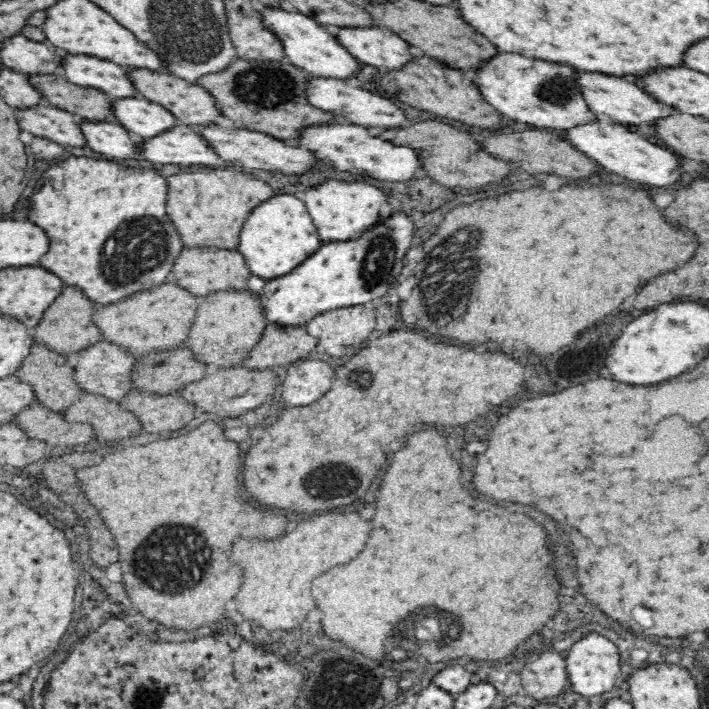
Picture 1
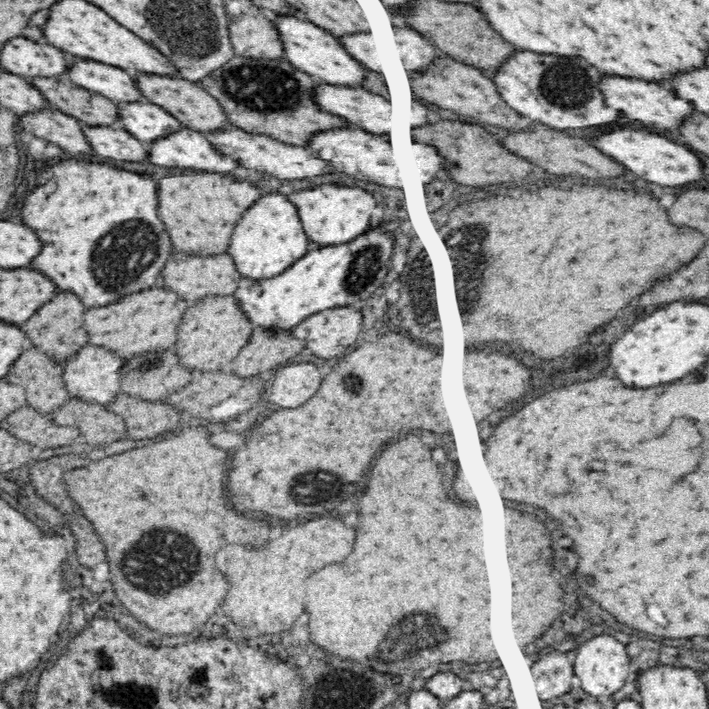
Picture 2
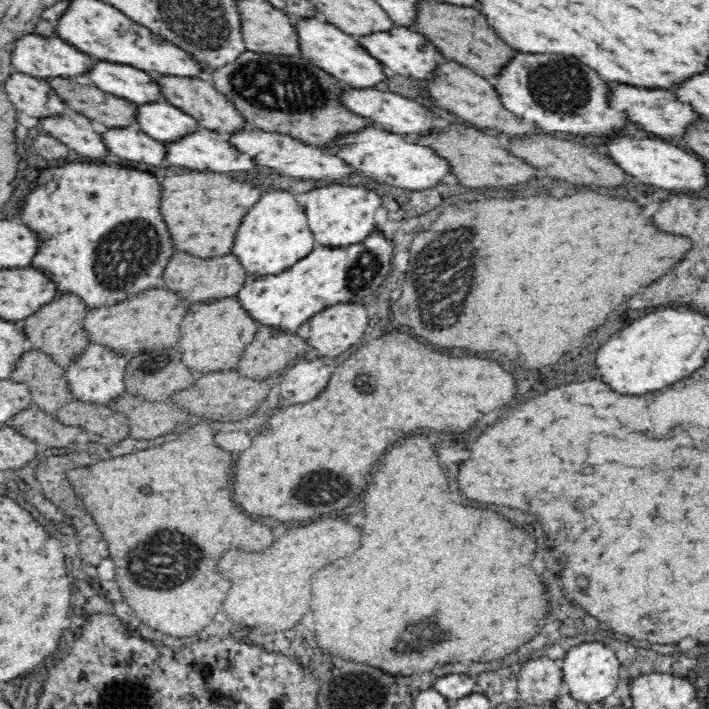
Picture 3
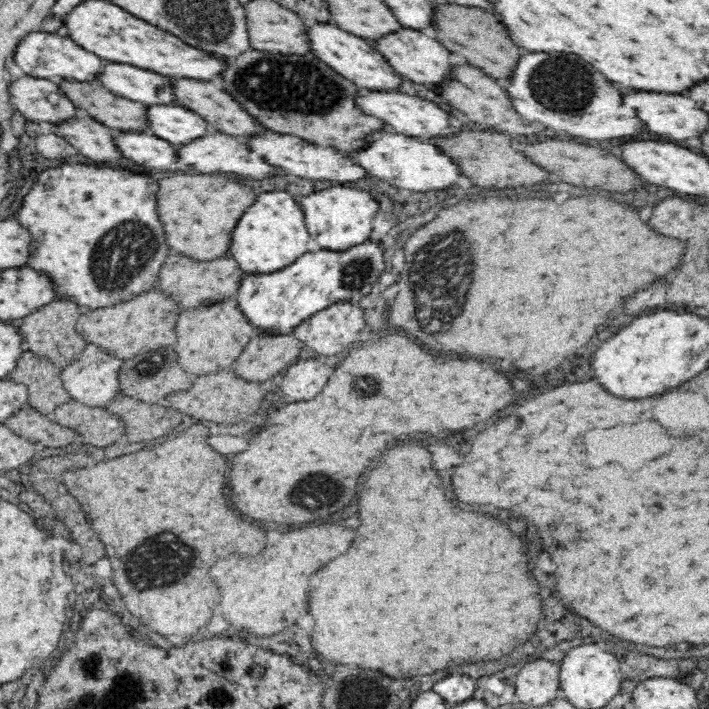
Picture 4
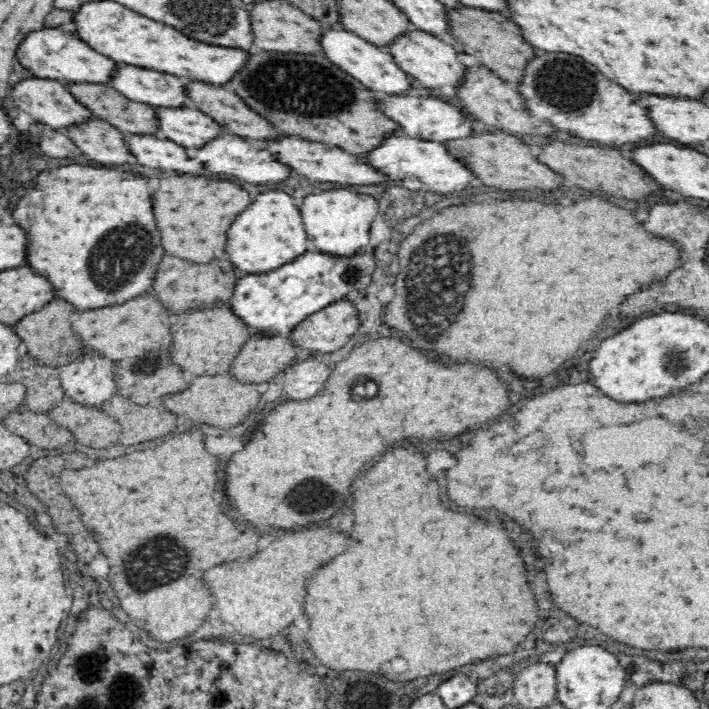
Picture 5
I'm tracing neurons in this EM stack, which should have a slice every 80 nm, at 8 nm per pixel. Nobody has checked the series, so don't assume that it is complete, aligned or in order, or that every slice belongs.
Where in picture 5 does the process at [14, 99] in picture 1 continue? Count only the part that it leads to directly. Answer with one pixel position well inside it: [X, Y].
[49, 101]

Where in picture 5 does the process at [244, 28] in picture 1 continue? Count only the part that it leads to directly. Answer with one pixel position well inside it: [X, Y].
[278, 27]

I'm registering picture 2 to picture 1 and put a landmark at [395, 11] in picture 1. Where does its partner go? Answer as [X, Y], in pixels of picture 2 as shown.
[404, 9]

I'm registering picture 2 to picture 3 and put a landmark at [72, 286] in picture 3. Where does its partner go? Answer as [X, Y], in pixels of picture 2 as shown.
[67, 287]

